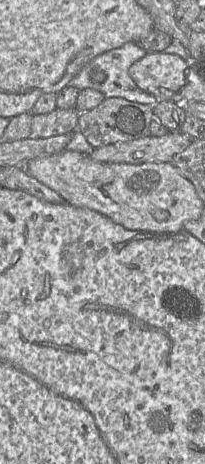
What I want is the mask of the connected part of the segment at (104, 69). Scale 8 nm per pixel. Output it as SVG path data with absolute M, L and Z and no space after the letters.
M127 42L119 48L112 49L93 58L81 68L68 85L77 88L79 91L86 88L95 89L101 92L105 98L119 97L128 101L153 106L157 102L156 98L140 89L128 73L130 66L146 54L147 52L139 47L136 42Z

